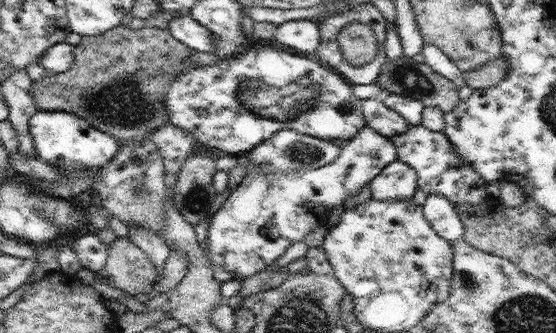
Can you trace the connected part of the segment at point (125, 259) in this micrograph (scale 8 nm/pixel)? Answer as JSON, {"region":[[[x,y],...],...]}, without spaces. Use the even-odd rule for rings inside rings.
{"region":[[[117,237],[108,246],[106,265],[96,275],[134,297],[145,297],[158,279],[148,255],[127,237]]]}

